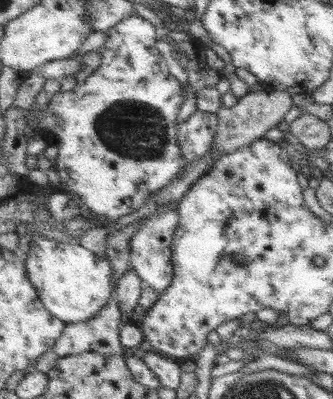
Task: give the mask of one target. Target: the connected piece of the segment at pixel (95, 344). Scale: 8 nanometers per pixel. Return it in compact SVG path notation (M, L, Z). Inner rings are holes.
M114 293L112 301L91 322L71 323L57 341L55 351L59 357L81 355L94 351L101 355L127 354L121 333L125 316L120 309L119 296Z

